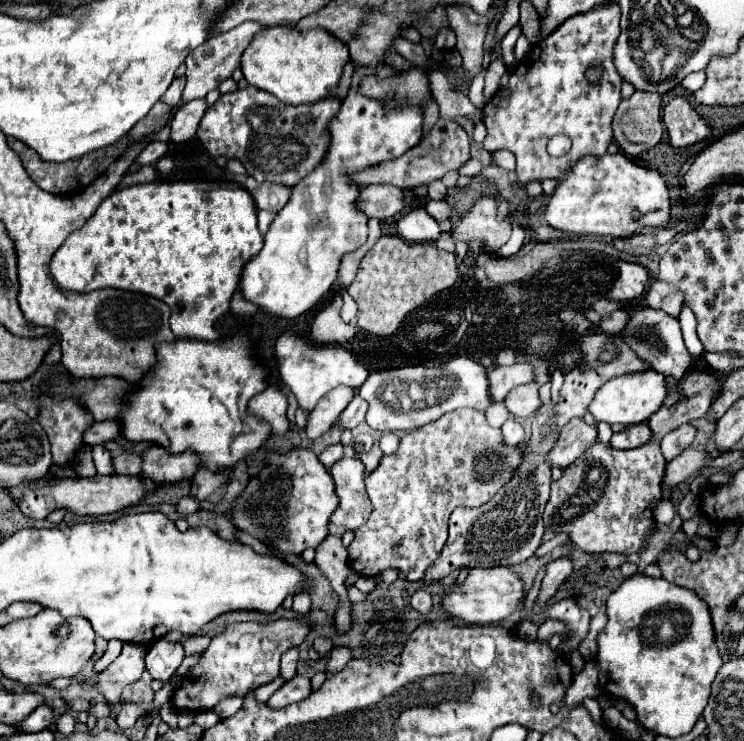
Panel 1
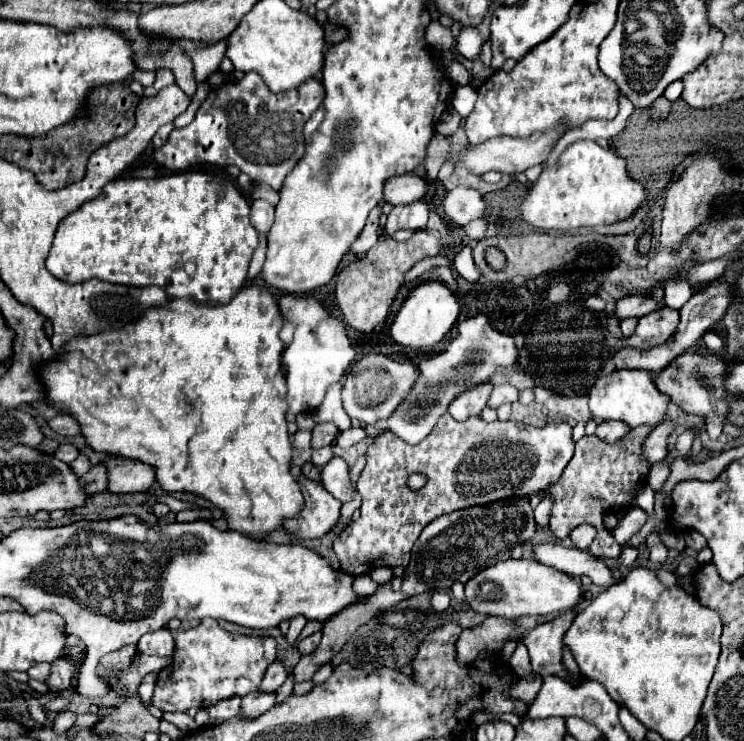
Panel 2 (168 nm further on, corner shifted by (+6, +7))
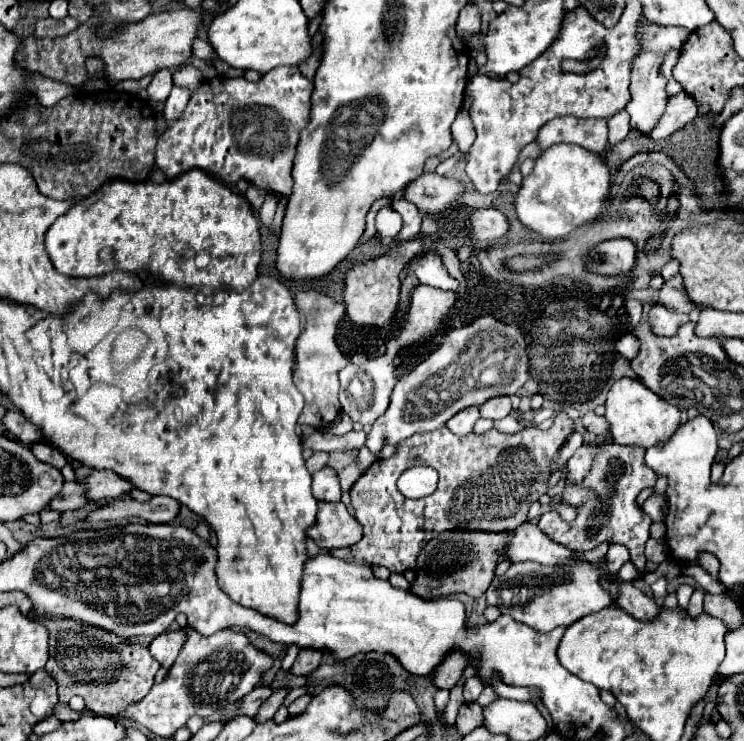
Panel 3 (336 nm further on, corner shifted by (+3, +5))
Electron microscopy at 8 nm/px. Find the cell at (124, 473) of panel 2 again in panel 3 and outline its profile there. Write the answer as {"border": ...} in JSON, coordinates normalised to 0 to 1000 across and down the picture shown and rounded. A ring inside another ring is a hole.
{"border":[[[120,629],[103,632],[103,650],[117,653],[120,675],[157,675],[179,661],[173,648],[165,648],[149,634],[128,634]]]}

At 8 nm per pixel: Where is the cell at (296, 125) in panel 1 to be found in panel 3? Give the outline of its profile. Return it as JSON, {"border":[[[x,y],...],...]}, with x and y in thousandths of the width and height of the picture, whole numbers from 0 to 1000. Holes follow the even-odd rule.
{"border":[[[370,92],[359,97],[345,111],[332,111],[327,105],[292,103],[276,108],[259,127],[243,157],[211,192],[211,224],[224,240],[235,240],[257,227],[276,229],[305,248],[316,248],[319,240],[335,243],[340,251],[359,259],[388,265],[394,254],[391,227],[402,192],[405,175],[415,167],[418,151],[418,124],[421,111],[405,100],[402,92]]]}

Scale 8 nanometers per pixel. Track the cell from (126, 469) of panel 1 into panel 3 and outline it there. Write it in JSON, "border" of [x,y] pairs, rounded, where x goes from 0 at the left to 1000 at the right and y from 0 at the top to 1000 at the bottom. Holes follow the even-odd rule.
{"border":[[[87,650],[85,661],[82,661],[82,669],[77,669],[77,675],[71,675],[69,688],[79,688],[79,691],[103,688],[103,686],[112,686],[117,677],[120,677],[120,672],[117,672],[112,650],[103,650],[103,653],[101,650]]]}

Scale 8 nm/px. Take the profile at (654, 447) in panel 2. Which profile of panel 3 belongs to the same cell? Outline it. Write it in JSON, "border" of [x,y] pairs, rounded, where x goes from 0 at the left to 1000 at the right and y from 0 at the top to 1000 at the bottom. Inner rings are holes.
{"border":[[[816,599],[813,610],[802,615],[797,623],[797,632],[792,642],[786,645],[786,653],[781,659],[759,656],[757,675],[762,680],[770,680],[778,686],[778,696],[773,704],[759,707],[746,686],[733,691],[724,702],[724,715],[735,721],[741,729],[767,740],[767,742],[797,742],[808,731],[819,734],[837,734],[848,745],[848,758],[859,772],[867,769],[867,731],[872,729],[872,710],[875,699],[853,683],[853,672],[864,659],[878,659],[883,650],[883,640],[864,623],[867,605],[862,602],[835,602],[835,599]],[[792,661],[800,661],[802,669],[794,675]]]}

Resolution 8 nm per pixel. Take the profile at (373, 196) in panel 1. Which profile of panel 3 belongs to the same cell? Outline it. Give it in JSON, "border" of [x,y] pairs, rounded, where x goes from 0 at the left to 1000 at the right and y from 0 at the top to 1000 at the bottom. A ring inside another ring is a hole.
{"border":[[[569,232],[560,243],[555,243],[542,265],[544,270],[555,273],[566,286],[593,286],[601,281],[617,278],[614,262],[622,259],[622,251],[601,238],[590,238],[587,232]]]}

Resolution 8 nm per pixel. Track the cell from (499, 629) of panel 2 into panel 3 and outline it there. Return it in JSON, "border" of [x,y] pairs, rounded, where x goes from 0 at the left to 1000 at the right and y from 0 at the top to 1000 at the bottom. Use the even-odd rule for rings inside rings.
{"border":[[[617,877],[609,880],[606,885],[601,885],[595,891],[595,896],[587,901],[587,912],[585,912],[585,923],[590,928],[601,928],[606,931],[612,923],[617,923],[617,918],[622,915],[622,904],[628,901],[628,885],[620,883]]]}

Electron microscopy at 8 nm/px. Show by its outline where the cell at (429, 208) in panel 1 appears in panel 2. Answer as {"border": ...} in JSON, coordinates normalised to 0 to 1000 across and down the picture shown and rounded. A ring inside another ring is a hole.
{"border":[[[624,251],[602,259],[594,278],[599,291],[616,305],[626,305],[634,297],[648,294],[653,286],[653,273],[645,267],[645,259]]]}

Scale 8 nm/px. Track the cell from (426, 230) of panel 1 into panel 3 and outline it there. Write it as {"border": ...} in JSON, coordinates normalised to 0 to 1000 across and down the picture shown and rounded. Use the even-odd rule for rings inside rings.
{"border":[[[544,267],[528,273],[526,278],[528,278],[528,283],[534,283],[542,291],[542,308],[539,308],[539,313],[534,316],[531,324],[552,324],[552,321],[558,321],[563,316],[563,310],[566,310],[569,289],[558,281],[558,275],[547,273]]]}

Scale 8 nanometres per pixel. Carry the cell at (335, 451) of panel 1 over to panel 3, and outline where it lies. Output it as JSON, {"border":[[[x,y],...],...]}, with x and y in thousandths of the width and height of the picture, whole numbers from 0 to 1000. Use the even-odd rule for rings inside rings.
{"border":[[[423,610],[423,613],[413,621],[413,634],[421,640],[421,637],[431,634],[431,632],[440,626],[440,621],[442,621],[442,613],[440,613],[440,610]]]}

